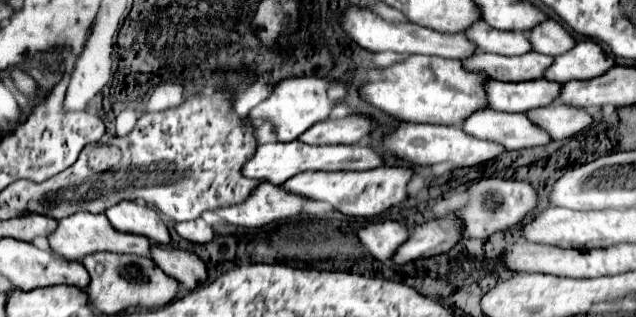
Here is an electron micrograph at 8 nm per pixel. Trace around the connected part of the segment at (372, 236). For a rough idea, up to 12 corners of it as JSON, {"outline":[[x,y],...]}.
{"outline":[[396,221],[370,223],[358,231],[376,261],[388,261],[408,237]]}

